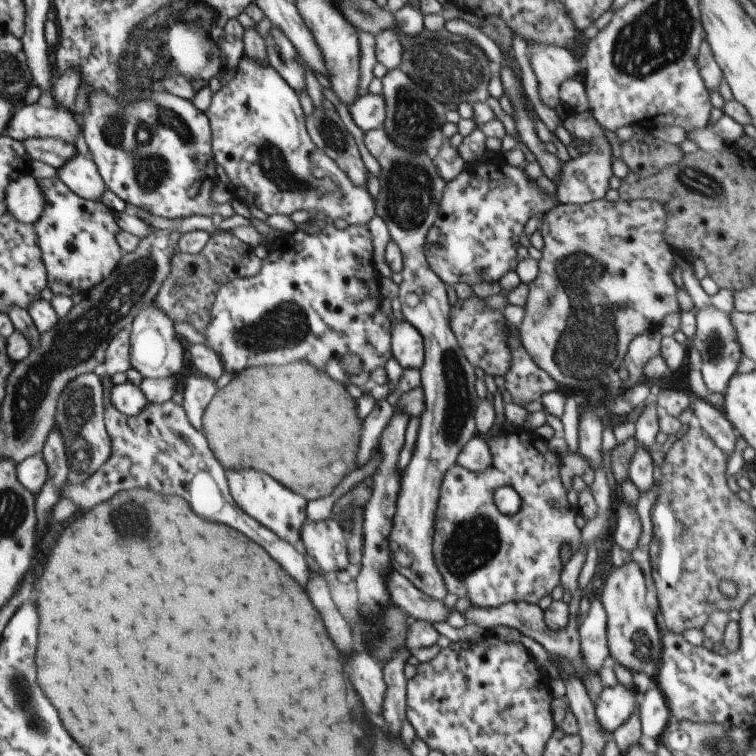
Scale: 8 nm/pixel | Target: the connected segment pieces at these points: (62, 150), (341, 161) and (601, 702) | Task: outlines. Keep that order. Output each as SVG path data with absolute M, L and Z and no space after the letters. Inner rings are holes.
M34 137L22 141L27 153L34 161L42 161L60 169L71 161L78 152L74 143L52 137Z
M314 109L311 116L305 116L306 128L314 144L332 159L346 173L354 186L366 188L370 173L352 134L348 132L336 110Z
M618 683L614 688L605 688L595 700L595 715L604 731L613 733L630 718L639 697L636 690L627 689Z

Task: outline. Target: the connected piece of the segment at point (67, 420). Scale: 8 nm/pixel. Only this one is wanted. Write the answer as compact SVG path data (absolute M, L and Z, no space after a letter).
M100 372L77 376L63 389L57 402L55 424L59 426L65 440L65 451L69 466L68 480L73 485L88 480L108 459L112 452L112 439L105 425L105 382Z

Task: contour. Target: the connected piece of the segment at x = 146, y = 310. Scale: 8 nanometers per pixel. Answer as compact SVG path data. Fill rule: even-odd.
M154 303L145 306L135 318L130 333L131 363L143 378L168 378L176 376L184 368L182 337L174 329L174 321Z

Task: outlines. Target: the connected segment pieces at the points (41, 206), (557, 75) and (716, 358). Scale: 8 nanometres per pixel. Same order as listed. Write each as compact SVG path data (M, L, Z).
M27 173L7 186L4 202L6 213L14 215L20 222L36 223L46 210L47 197L44 196L39 180Z
M542 43L528 45L528 57L538 82L538 98L548 108L556 109L560 102L558 87L567 78L581 74L581 62L568 49Z
M709 306L694 311L697 320L697 331L691 347L695 347L702 358L701 374L710 393L727 390L729 380L736 374L743 352L737 339L736 329L731 321L731 314Z

